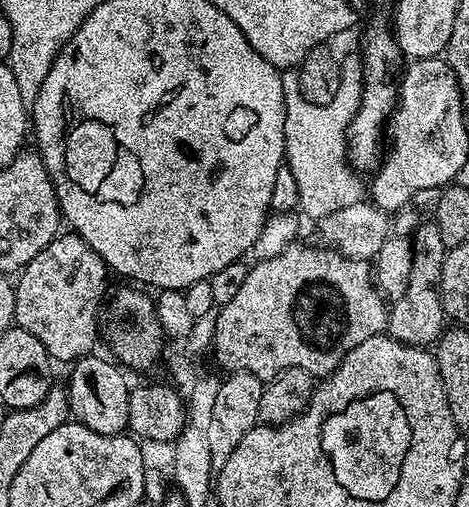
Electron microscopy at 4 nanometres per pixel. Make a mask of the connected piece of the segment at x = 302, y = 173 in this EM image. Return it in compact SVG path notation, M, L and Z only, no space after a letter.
M360 59L341 60L341 85L335 98L326 104L312 104L303 98L296 71L282 71L281 81L285 99L284 163L297 193L299 208L309 216L320 218L335 210L343 210L343 206L362 203L363 184L361 188L361 180L357 177L360 175L351 167L347 155L349 123L357 113L363 87Z

